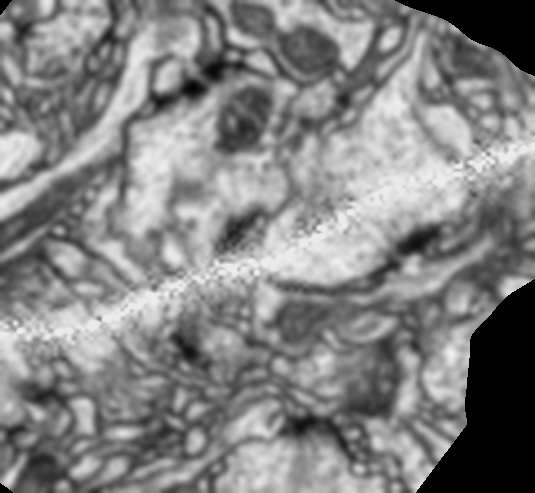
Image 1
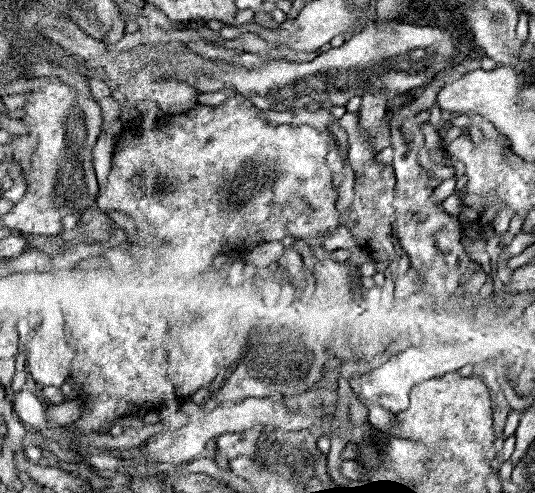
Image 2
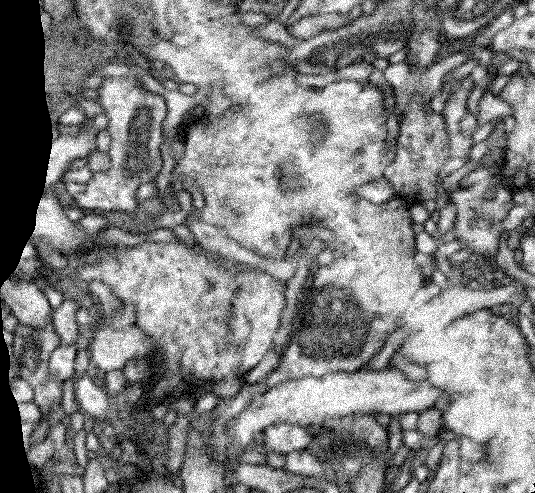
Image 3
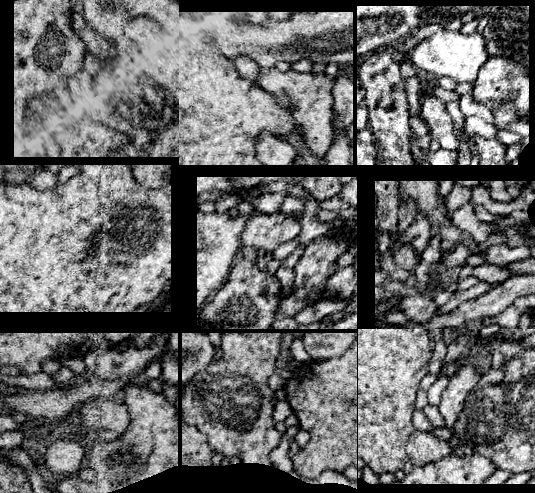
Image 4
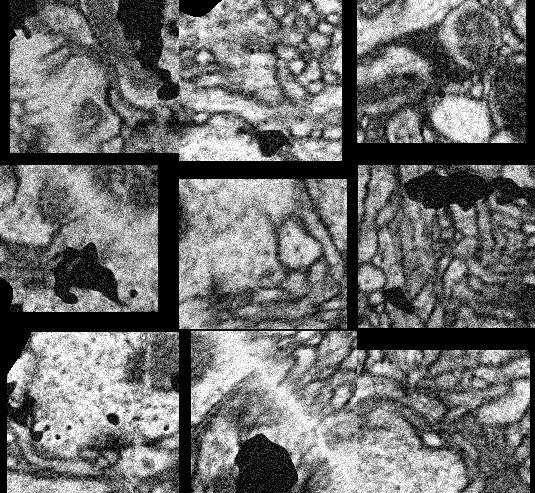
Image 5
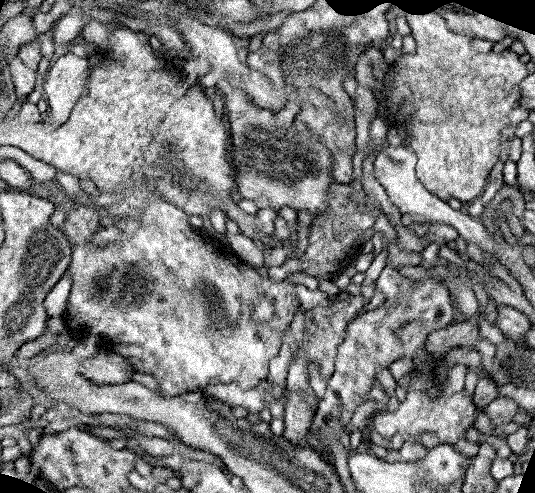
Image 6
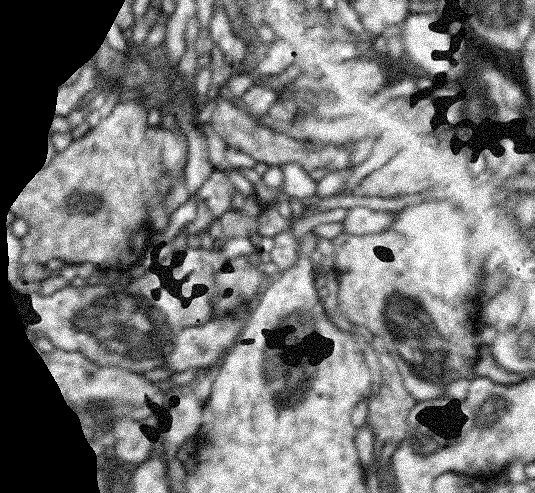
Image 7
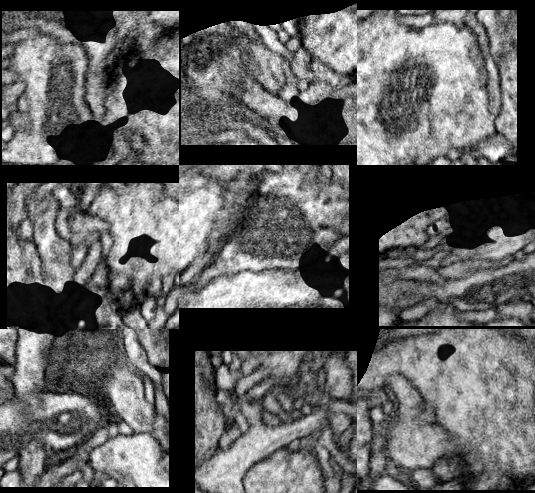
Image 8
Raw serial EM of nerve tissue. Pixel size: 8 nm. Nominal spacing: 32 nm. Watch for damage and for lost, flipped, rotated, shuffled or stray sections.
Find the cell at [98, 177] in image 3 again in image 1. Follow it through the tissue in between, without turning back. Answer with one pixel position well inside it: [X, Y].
[262, 8]

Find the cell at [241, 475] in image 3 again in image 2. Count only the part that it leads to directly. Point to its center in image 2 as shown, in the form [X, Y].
[195, 486]

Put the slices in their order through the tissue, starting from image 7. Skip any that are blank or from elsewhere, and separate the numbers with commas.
7, 5, 4, 1, 6, 2, 8, 3

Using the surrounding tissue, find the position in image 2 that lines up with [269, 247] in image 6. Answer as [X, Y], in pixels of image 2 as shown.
[283, 268]

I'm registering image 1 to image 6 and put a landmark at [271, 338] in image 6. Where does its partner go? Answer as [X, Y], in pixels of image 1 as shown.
[144, 251]

